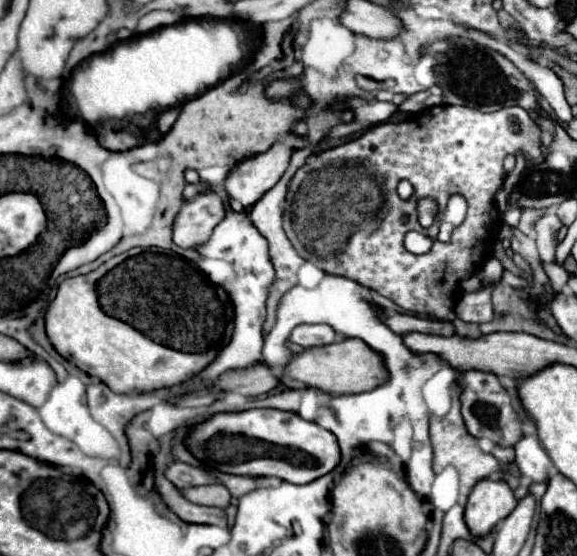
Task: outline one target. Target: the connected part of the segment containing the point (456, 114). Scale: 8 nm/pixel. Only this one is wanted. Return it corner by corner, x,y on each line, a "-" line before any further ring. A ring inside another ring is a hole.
436,105
422,111
416,121
374,125
356,141
320,153
300,167
290,181
288,195
294,195
292,229
300,241
296,241
296,247
306,261
326,273
358,281
392,299
404,311
452,319
462,295
460,281
468,279
492,255
492,235
496,231
496,217
500,217
494,195
506,179
504,157
522,151
526,159
538,159
542,155
540,135
542,129
522,107
482,113
464,105
-
514,115
520,121
520,133
510,129
-
400,179
408,179
414,185
414,195
408,201
402,201
396,193
-
454,193
464,195
468,201
468,215
462,227
452,233
452,241
440,243
440,217
-
422,197
438,203
438,215
428,229
418,223
418,201
-
346,205
350,209
344,209
-
402,215
408,215
406,223
400,221
-
412,229
434,241
428,253
414,255
404,249
404,235

